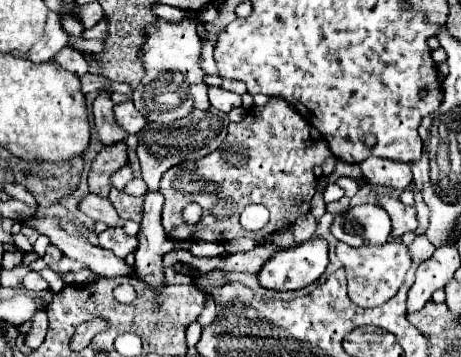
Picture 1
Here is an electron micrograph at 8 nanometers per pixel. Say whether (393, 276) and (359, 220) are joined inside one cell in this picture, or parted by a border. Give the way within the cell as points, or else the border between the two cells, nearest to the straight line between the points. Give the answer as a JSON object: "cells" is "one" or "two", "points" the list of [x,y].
{"cells":"two","points":[[339,242],[346,243],[351,247],[359,248],[362,246],[381,246],[385,245],[385,243],[388,243],[389,241]]}

